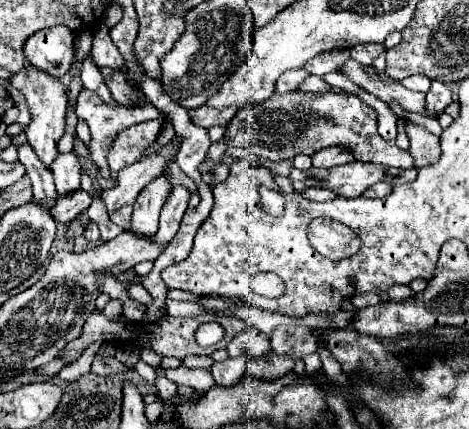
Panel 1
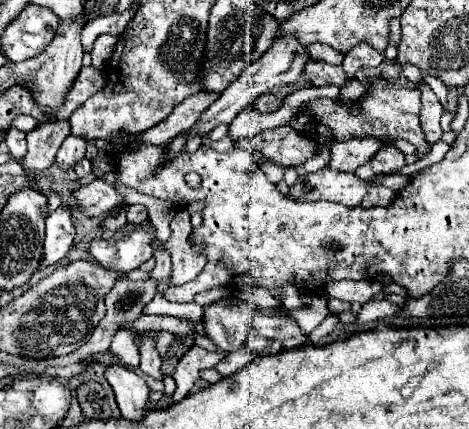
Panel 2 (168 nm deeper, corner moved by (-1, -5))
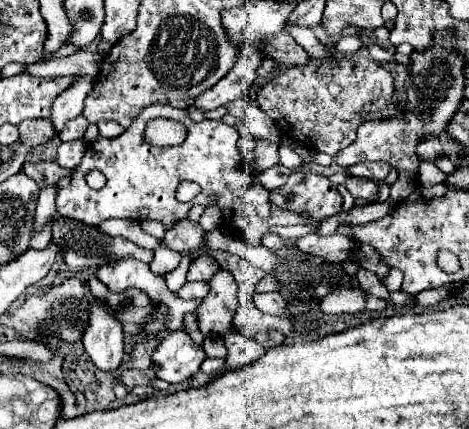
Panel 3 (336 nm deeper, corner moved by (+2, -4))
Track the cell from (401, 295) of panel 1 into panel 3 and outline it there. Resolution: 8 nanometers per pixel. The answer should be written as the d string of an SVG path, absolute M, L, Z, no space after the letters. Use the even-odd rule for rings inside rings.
M360 268L356 273L358 279L359 288L365 291L367 295L373 295L373 297L381 297L381 299L389 299L389 291L387 287L373 275L373 273L364 268Z

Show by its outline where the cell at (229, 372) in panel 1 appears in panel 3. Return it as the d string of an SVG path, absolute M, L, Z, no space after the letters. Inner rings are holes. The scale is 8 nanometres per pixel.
M239 331L225 335L223 341L225 341L225 347L229 351L227 361L225 361L225 365L229 369L245 367L245 365L257 361L265 353L263 345L259 345L253 337L247 337L247 335L239 333Z

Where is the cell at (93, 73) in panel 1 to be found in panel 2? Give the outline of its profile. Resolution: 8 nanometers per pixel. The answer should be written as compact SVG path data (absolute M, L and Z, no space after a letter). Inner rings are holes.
M100 34L92 46L92 52L90 52L90 58L92 58L92 66L94 68L104 68L108 64L108 60L112 58L112 52L114 52L114 46L116 46L116 36L110 36L110 34Z

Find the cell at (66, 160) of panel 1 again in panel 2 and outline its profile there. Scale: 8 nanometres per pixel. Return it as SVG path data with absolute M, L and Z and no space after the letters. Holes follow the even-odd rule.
M70 134L56 152L56 164L62 170L74 170L74 166L84 158L84 152L86 152L86 140Z

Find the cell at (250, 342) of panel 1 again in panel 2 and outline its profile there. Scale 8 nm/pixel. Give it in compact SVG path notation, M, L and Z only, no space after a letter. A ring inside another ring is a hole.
M240 302L236 306L218 306L210 304L204 308L204 330L214 344L226 352L232 354L246 346L246 340L250 336L250 324L252 324L252 306L248 302Z

